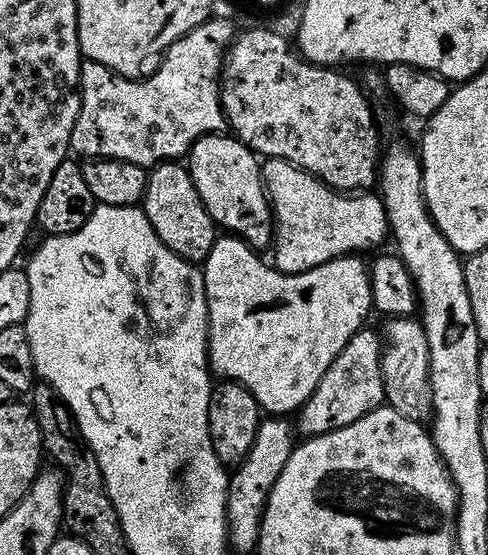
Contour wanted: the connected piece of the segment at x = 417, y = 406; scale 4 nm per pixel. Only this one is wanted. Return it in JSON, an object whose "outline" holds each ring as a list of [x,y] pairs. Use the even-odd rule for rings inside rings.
{"outline":[[[393,317],[383,330],[381,376],[385,386],[385,403],[394,407],[403,417],[424,420],[431,411],[429,394],[429,350],[427,335],[420,322],[413,317]]]}

